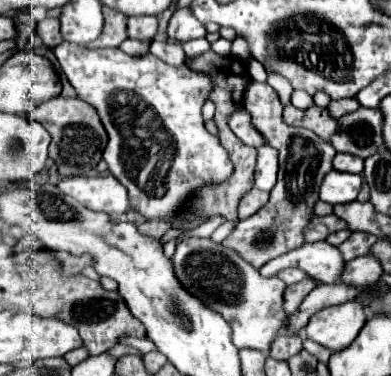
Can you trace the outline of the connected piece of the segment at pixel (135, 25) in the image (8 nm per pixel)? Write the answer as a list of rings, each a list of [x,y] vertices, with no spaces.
[[[130,17],[128,19],[128,37],[138,41],[152,41],[158,29],[156,17]]]

